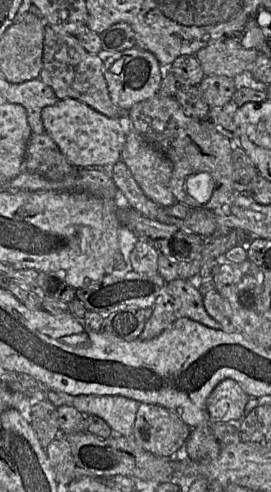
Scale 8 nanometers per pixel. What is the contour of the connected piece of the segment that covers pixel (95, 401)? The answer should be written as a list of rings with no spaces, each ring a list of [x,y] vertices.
[[[119,395],[72,396],[71,405],[86,415],[103,419],[113,435],[132,436],[139,402]]]

